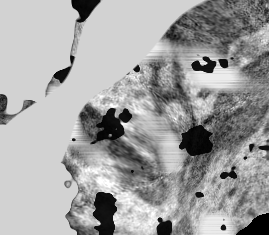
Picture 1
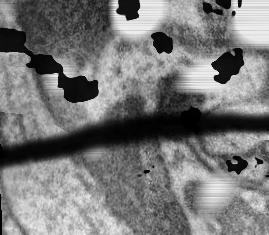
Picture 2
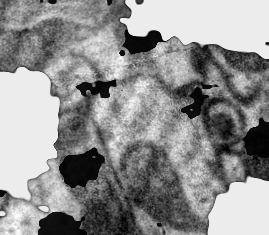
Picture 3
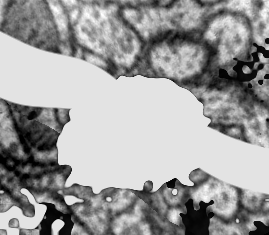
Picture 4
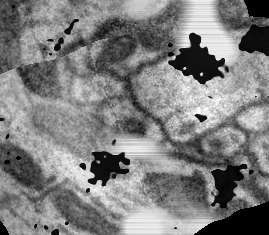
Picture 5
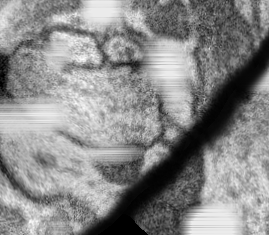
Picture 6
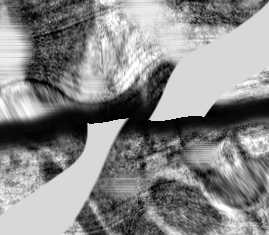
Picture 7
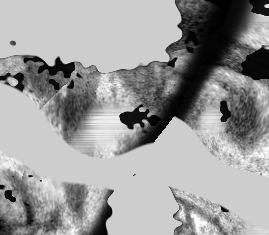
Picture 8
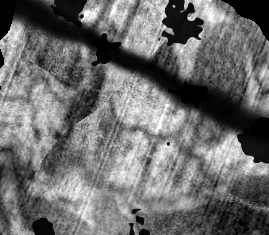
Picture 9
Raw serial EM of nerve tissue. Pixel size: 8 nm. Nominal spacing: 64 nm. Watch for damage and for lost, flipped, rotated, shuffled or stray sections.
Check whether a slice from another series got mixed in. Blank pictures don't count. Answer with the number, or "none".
4

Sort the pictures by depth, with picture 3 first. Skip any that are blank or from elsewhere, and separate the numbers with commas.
3, 9, 8, 5, 7, 6, 2, 1

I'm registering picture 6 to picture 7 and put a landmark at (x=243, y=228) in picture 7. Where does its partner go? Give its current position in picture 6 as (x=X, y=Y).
(x=144, y=15)

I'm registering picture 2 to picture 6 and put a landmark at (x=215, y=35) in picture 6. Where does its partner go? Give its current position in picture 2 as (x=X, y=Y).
(x=146, y=192)

